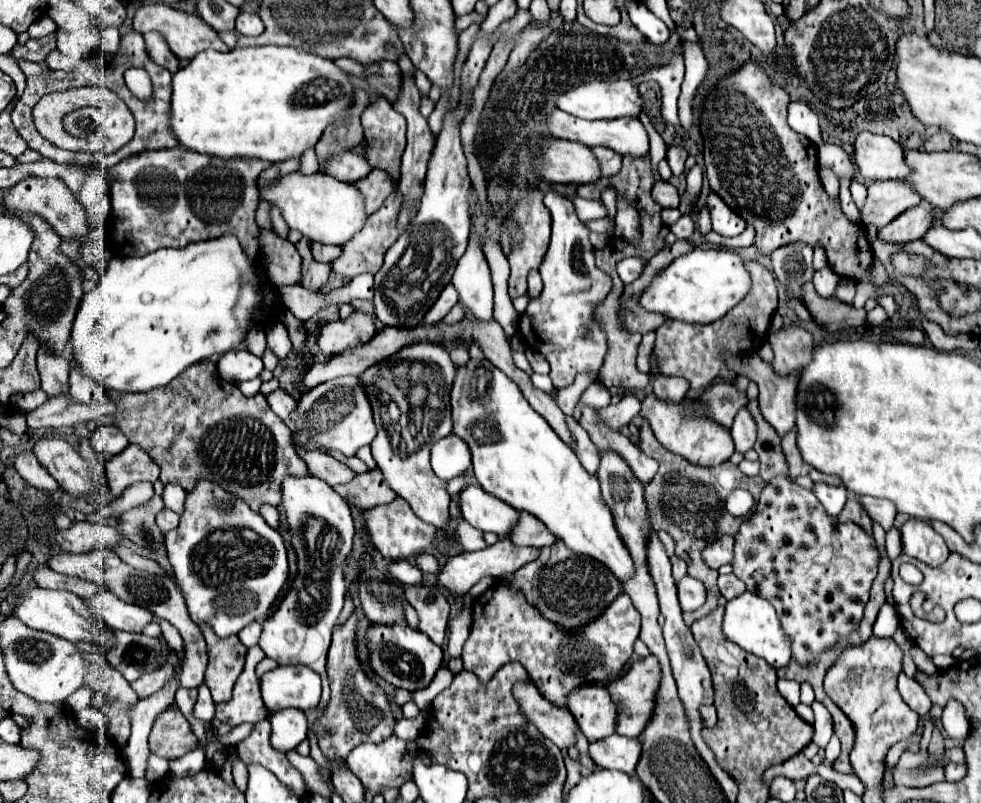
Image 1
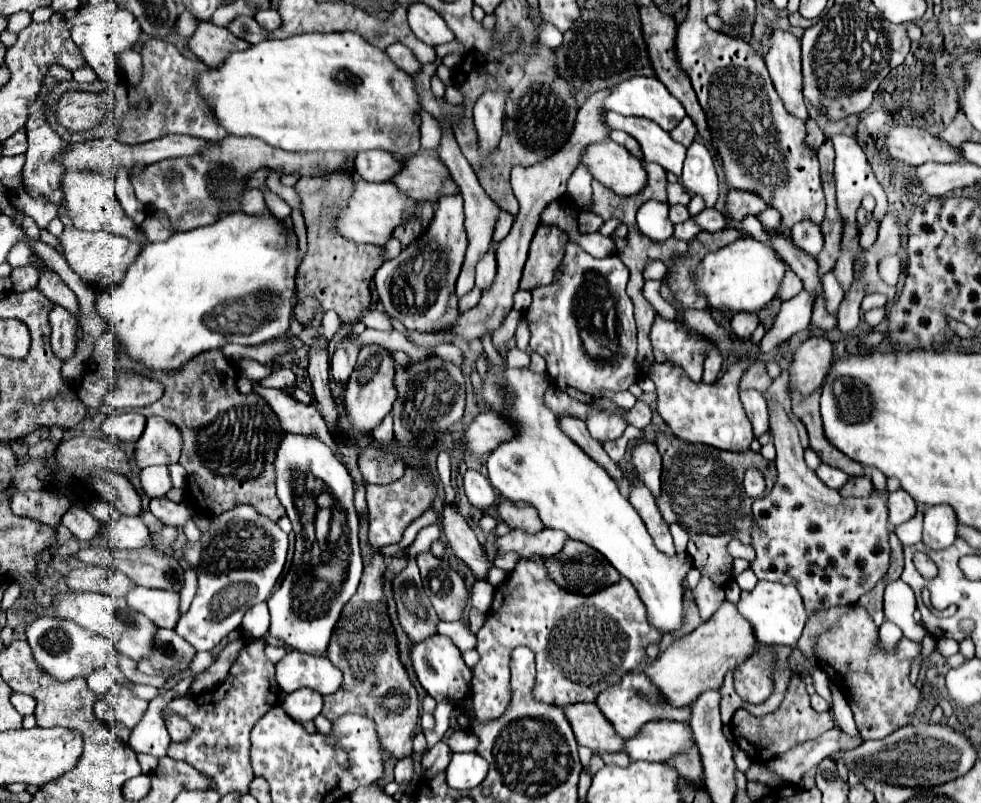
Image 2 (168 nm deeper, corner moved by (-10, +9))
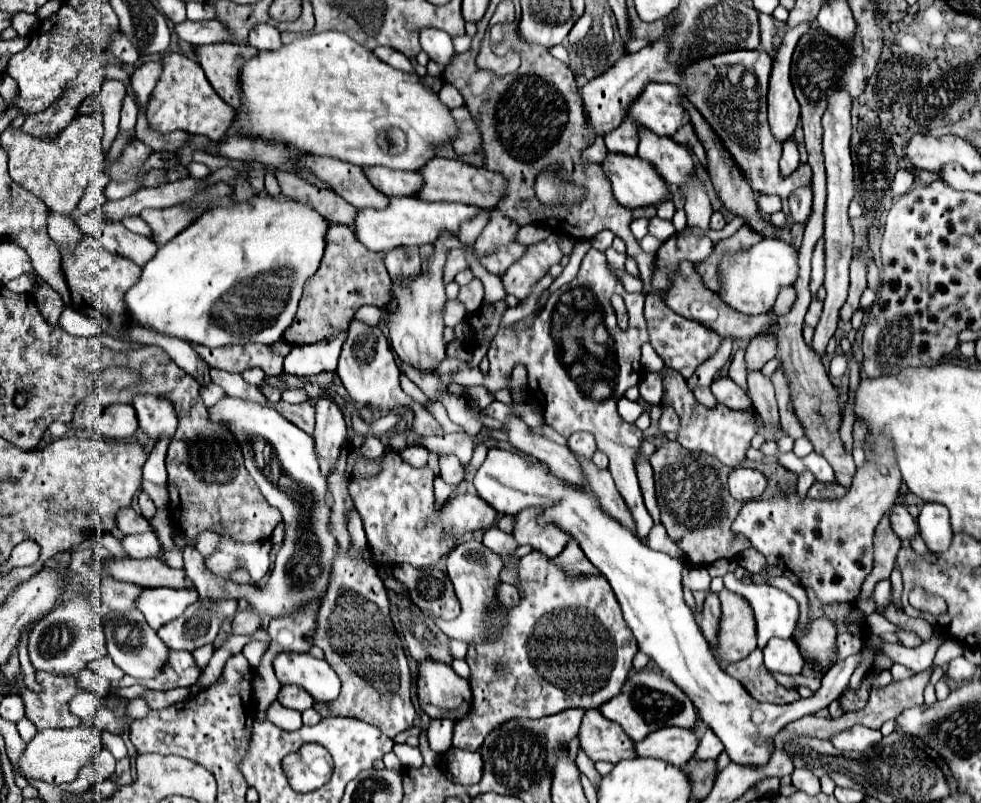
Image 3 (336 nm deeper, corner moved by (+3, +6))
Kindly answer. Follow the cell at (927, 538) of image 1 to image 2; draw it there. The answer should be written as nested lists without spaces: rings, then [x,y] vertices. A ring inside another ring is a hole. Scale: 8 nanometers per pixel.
[[[946,504],[930,506],[924,512],[922,542],[932,550],[944,550],[956,540],[956,514]]]

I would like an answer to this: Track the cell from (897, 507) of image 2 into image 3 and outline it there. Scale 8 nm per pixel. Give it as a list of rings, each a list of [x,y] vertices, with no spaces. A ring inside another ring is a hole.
[[[893,505],[891,507],[891,527],[901,539],[907,539],[907,541],[919,533],[919,525],[909,515],[905,505]]]

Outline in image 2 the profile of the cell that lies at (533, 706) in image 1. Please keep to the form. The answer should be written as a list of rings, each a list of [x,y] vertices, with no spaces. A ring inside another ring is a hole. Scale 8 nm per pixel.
[[[570,704],[564,706],[564,716],[568,718],[576,742],[590,750],[608,750],[618,752],[622,750],[624,738],[616,736],[614,728],[604,720],[602,712],[594,704]]]

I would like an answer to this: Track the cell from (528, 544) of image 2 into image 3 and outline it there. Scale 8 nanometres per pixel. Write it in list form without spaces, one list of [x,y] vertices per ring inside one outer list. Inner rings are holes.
[[[527,507],[517,515],[517,525],[513,529],[513,537],[519,545],[533,545],[537,551],[547,557],[557,557],[565,545],[571,541],[571,535],[557,525],[539,525],[539,513],[543,507]]]

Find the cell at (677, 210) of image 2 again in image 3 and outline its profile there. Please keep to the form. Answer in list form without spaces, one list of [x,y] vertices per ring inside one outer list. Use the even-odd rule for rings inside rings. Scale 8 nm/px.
[[[653,217],[649,219],[649,235],[657,237],[659,241],[665,241],[669,239],[671,235],[675,235],[675,227],[671,225],[671,221],[665,221],[665,219],[659,219],[659,217]]]

